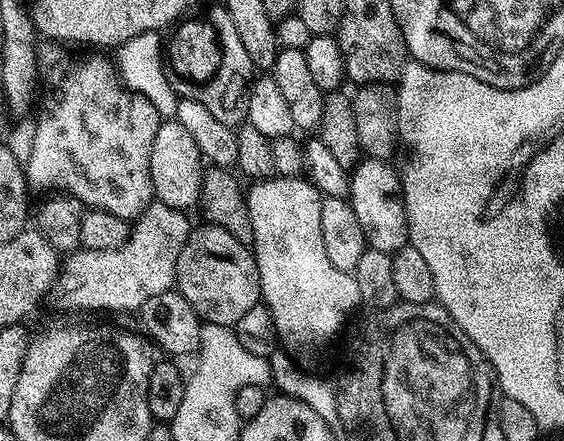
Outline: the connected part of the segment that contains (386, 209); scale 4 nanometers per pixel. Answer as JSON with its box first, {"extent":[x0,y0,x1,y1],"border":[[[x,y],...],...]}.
{"extent":[348,158,409,254],"border":[[[363,158],[349,176],[348,200],[362,227],[365,242],[380,252],[394,254],[409,242],[403,187],[399,172],[383,159]]]}

